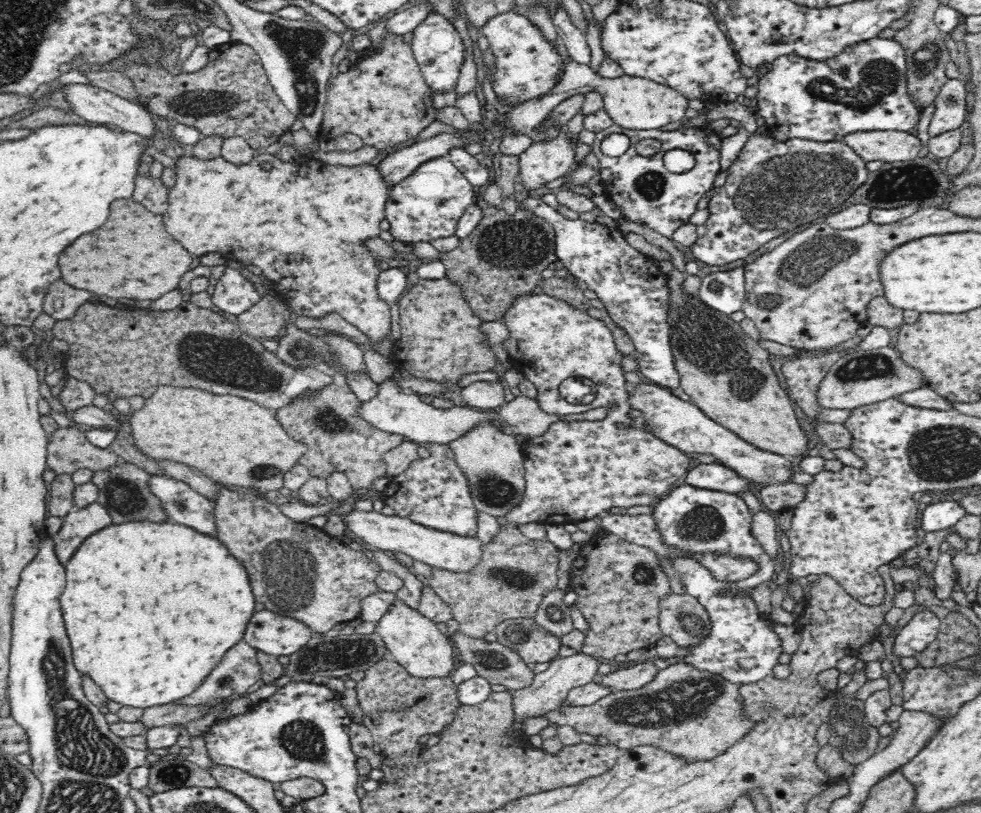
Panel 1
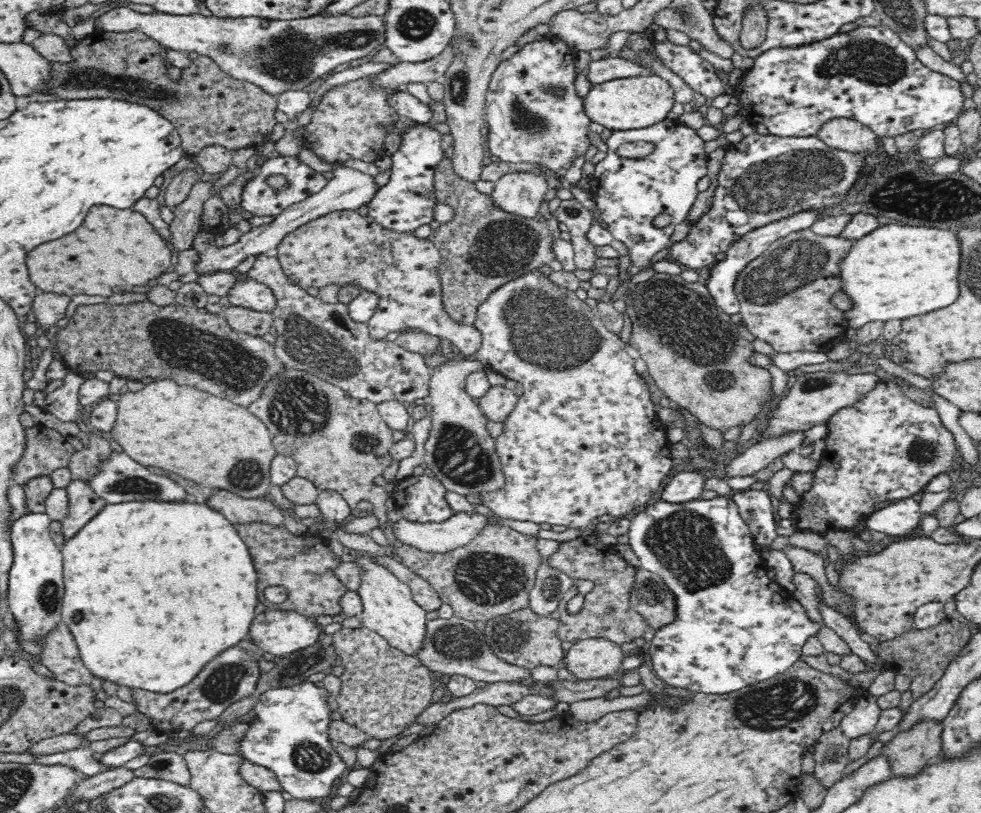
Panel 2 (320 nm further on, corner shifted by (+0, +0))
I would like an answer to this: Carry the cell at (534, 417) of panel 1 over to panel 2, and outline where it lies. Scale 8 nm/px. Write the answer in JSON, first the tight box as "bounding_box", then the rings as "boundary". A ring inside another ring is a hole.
{"bounding_box":[477,385,518,423],"boundary":[[[502,385],[491,386],[477,402],[488,420],[504,423],[518,404],[518,395]]]}

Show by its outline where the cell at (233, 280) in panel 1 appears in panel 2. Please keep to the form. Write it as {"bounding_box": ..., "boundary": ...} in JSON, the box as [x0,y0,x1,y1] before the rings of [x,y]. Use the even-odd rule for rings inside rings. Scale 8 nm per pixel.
{"bounding_box":[228,280,275,312],"boundary":[[[236,280],[228,289],[228,302],[232,306],[239,306],[260,312],[273,312],[275,296],[266,286],[256,280]]]}

